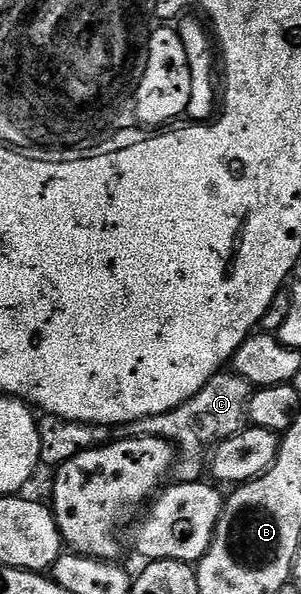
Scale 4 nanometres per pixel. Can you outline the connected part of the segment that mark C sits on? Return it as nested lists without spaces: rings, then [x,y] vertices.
[[[221,371],[210,382],[206,382],[206,386],[202,386],[202,390],[194,394],[194,398],[190,398],[182,406],[166,414],[158,414],[127,425],[127,435],[132,438],[157,436],[167,440],[178,449],[178,456],[182,461],[179,465],[179,479],[183,482],[200,480],[203,472],[204,475],[206,472],[204,448],[215,449],[220,441],[229,440],[231,436],[237,436],[241,432],[248,420],[248,399],[252,397],[253,391],[253,385],[236,375],[235,371]]]

